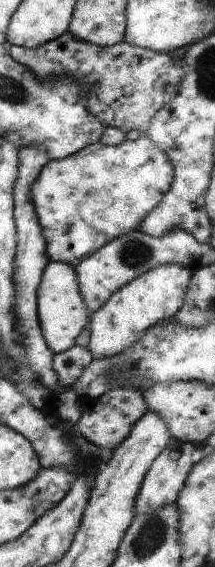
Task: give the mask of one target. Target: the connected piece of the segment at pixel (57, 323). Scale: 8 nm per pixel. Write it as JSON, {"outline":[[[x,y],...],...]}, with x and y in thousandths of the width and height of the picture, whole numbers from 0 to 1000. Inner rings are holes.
{"outline":[[[228,462],[205,474],[172,522],[181,577],[200,598],[251,624],[349,610],[349,598],[419,568],[419,552],[377,520],[358,483],[302,462]]]}

